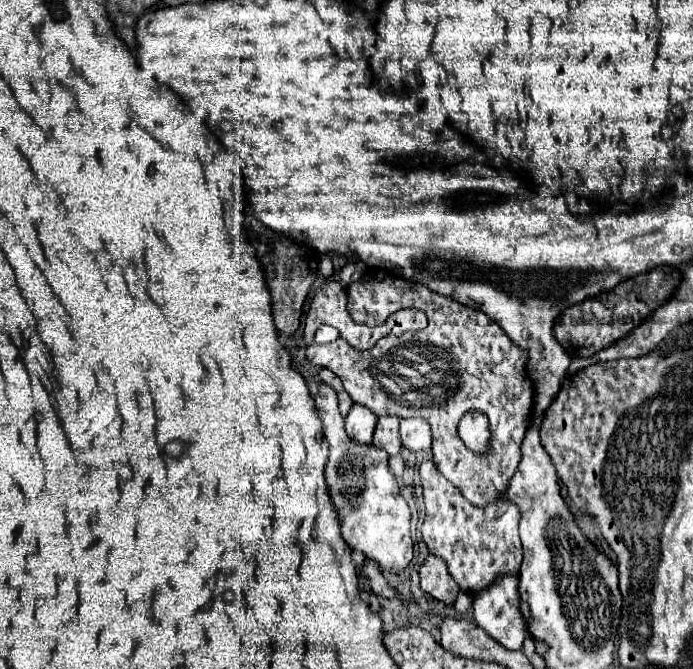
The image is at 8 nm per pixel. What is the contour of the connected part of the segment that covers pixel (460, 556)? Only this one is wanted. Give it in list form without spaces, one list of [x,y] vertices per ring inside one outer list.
[[[422,460],[420,464],[420,484],[424,488],[424,502],[426,502],[426,520],[422,526],[424,544],[428,546],[430,554],[446,560],[450,576],[464,592],[478,594],[490,584],[494,584],[494,580],[498,580],[500,576],[506,576],[506,574],[518,576],[520,564],[522,564],[522,546],[518,538],[520,514],[512,502],[494,500],[486,506],[470,506],[470,502],[462,498],[460,490],[456,486],[450,486],[450,482],[438,472],[434,462],[428,462],[428,460]]]

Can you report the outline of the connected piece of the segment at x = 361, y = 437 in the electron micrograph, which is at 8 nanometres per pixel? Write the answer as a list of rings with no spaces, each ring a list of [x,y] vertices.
[[[354,404],[346,416],[346,432],[352,440],[360,444],[372,444],[372,434],[376,426],[376,416],[366,410],[366,406]]]

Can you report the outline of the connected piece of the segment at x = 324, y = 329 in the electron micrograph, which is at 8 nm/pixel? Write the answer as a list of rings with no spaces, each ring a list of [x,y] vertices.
[[[320,326],[320,328],[316,330],[316,338],[314,338],[314,342],[318,342],[318,344],[326,344],[326,342],[334,342],[336,338],[340,338],[340,332],[338,332],[336,328],[332,328],[332,326]]]

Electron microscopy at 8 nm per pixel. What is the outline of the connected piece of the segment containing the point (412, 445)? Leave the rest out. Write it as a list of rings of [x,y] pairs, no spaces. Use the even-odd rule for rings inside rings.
[[[420,418],[400,420],[400,436],[402,436],[402,444],[412,452],[430,450],[432,446],[430,426],[426,420],[420,420]]]

